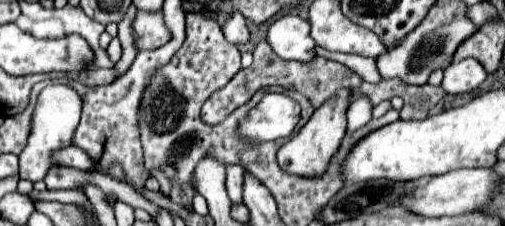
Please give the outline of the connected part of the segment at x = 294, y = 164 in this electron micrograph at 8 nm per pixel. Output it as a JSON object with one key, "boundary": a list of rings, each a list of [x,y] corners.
{"boundary":[[[351,92],[335,94],[335,98],[331,98],[329,102],[325,102],[323,106],[319,106],[313,112],[309,122],[299,130],[297,136],[293,136],[287,144],[283,144],[279,148],[277,162],[283,172],[287,172],[291,176],[303,176],[303,178],[317,178],[327,172],[329,162],[335,156],[335,152],[341,146],[341,140],[345,136],[345,126],[347,126],[345,112],[349,108],[349,96],[351,96]]]}

